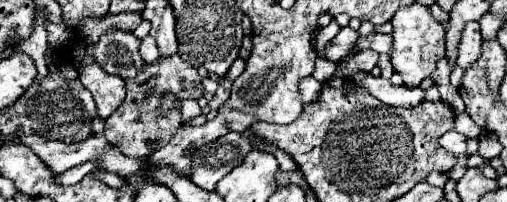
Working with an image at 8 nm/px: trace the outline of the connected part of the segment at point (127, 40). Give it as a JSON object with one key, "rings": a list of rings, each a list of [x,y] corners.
{"rings":[[[109,30],[101,36],[95,44],[93,56],[105,72],[125,80],[135,78],[145,64],[139,56],[139,40],[125,30]]]}

